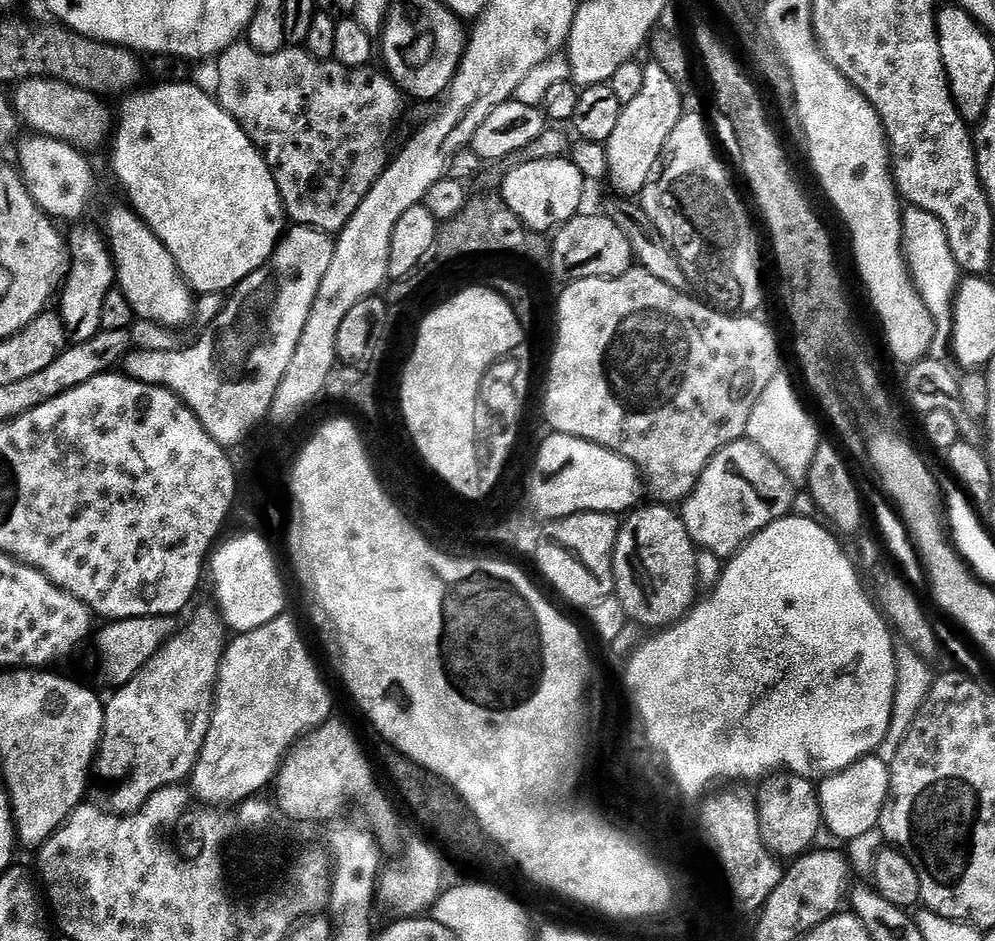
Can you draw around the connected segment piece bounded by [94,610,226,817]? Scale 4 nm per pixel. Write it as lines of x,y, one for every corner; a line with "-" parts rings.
211,611
198,613
186,624
188,640
169,640
129,684
115,689
116,697
112,701
107,701
104,709
104,737
100,739
94,772
100,775
104,792
108,795
103,807
114,816
130,816
140,811
154,793
187,781
192,775
192,767
200,759
208,727
212,725
216,680
220,676
220,663
226,647
226,625
219,611

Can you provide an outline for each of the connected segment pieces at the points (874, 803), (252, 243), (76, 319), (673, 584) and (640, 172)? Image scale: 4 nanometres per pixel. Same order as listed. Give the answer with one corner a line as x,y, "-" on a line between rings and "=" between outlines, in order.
878,754
863,756
857,764
851,764
846,770
826,776
819,781
820,809
824,819
823,827
832,836
842,842
849,842
879,829
880,812
888,801
890,790
890,765
882,762
=
192,83
152,86
149,87
149,92
136,90
121,99
124,101
120,104
120,116
118,112
114,120
114,135
110,140
112,168
116,171
116,176
120,179
125,194
128,195
127,203
132,211
159,238
162,246
166,246
166,250
170,250
181,276
184,277
184,281
193,293
200,296
219,296
231,293
242,281
250,278
250,274
254,274
263,264
267,264
271,260
272,253
275,252
277,244
280,243
286,232
286,227
284,228
286,213
282,198
278,194
278,186
274,182
274,174
268,163
265,162
263,152
256,147
256,141
248,137
246,130
242,130
240,123
222,107
215,95
208,93
207,96
198,85
=
76,232
67,237
68,253
72,265
68,278
58,296
58,315
64,321
64,329
72,344
82,344
98,334
102,322
102,302
106,294
114,291
116,266
105,241
88,232
=
660,502
644,507
627,513
620,525
614,554
614,596
622,602
629,621
636,621
648,630
663,630
684,619
697,603
698,549
686,530
683,515
672,509
675,507
=
654,62
644,64
642,74
642,91
634,98
634,102
624,105
622,114
618,118
618,126
614,134
610,134
608,143
608,176
617,188
617,193
628,198
641,195
646,182
652,176
652,171
660,161
662,150
674,134
674,126
685,114
684,100
680,97
678,86
670,82
666,70

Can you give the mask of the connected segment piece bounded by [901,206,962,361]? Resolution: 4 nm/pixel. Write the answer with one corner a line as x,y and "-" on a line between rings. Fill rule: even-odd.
905,207
902,212
902,238
904,239
904,259
912,274
912,283
920,295
930,318
936,327
936,337
932,340
931,359
947,361
952,343
952,305
956,289
962,279
959,266
950,254
950,242
942,222
921,208

